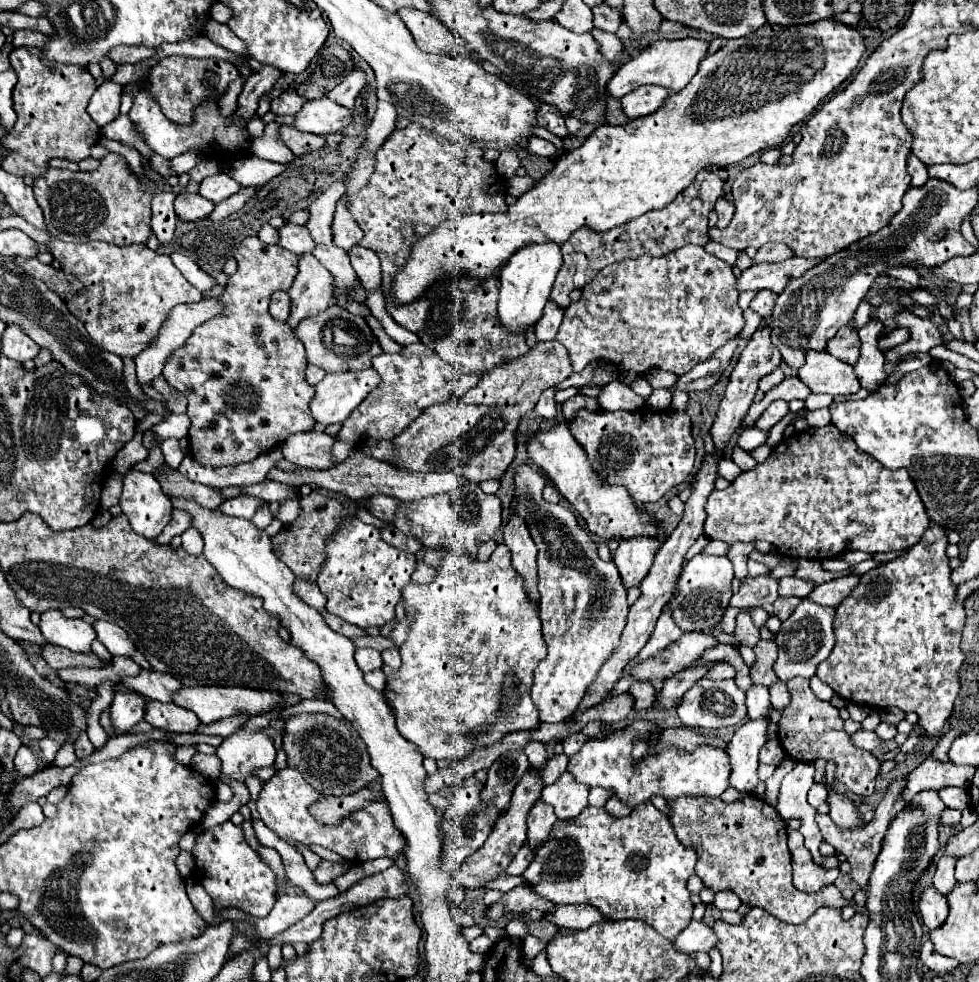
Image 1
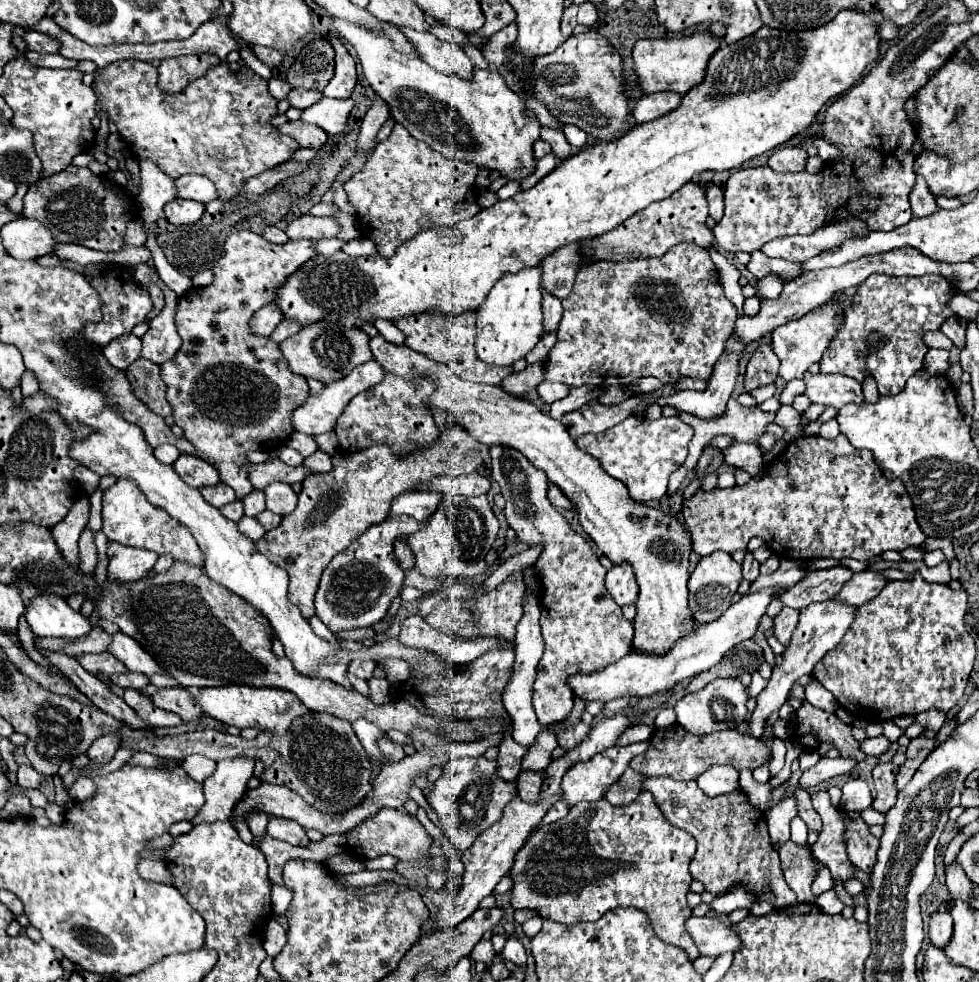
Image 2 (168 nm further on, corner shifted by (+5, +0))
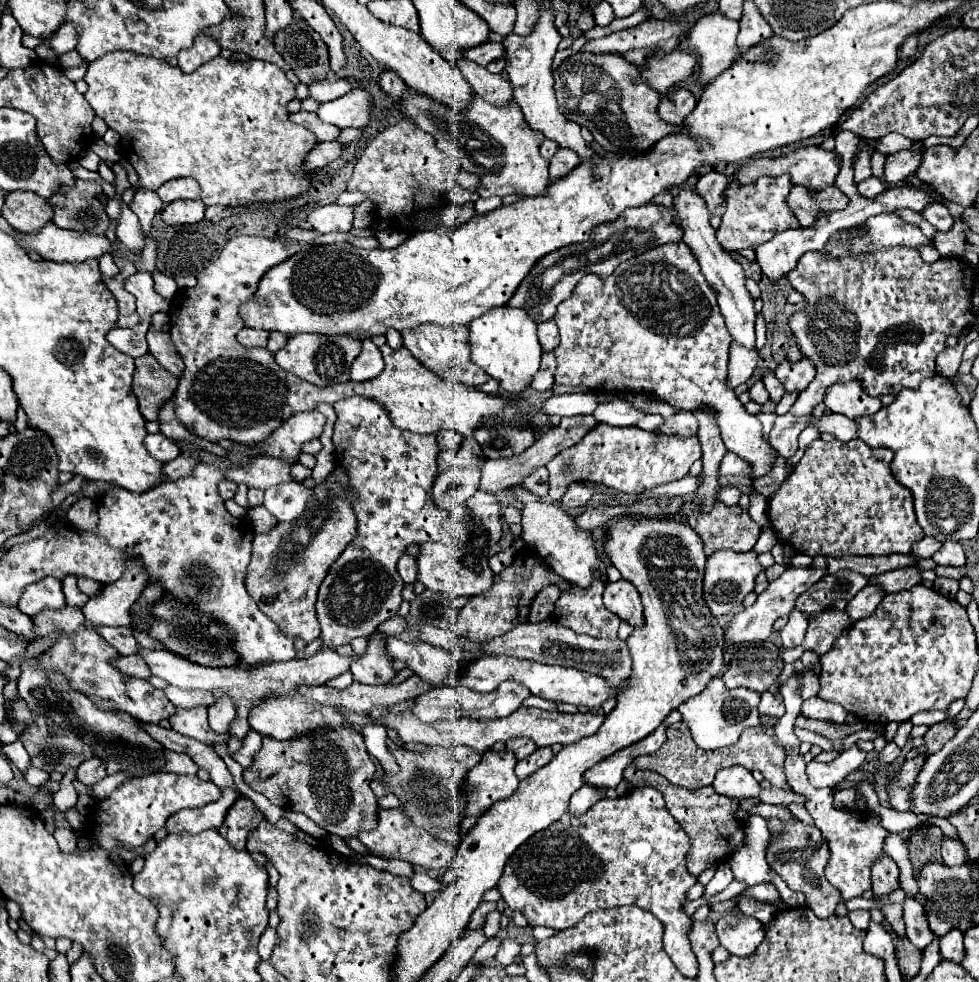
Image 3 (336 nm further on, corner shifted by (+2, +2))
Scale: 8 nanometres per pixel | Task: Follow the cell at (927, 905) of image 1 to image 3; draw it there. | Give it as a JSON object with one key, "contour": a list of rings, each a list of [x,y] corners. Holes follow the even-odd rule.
{"contour":[[[953,928],[945,936],[941,936],[941,956],[951,962],[961,962],[961,958],[963,958],[963,932]]]}

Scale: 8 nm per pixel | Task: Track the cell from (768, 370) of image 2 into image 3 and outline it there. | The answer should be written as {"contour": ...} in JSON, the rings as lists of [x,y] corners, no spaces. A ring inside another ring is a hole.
{"contour":[[[765,370],[765,374],[763,374],[763,378],[761,378],[761,382],[765,384],[765,388],[767,388],[767,392],[771,394],[771,400],[775,400],[775,402],[779,402],[779,400],[781,400],[781,396],[783,396],[783,392],[785,392],[785,388],[783,388],[783,384],[779,384],[779,380],[777,380],[777,376],[773,374],[773,370]]]}

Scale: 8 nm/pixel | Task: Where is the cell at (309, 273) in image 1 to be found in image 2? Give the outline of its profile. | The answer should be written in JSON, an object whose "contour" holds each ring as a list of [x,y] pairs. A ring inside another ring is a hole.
{"contour":[[[282,320],[280,322],[280,326],[272,332],[272,336],[270,336],[270,340],[274,340],[274,342],[282,342],[282,340],[286,340],[288,336],[292,336],[292,334],[296,334],[300,330],[300,326],[296,326],[296,322],[288,322],[288,320]]]}

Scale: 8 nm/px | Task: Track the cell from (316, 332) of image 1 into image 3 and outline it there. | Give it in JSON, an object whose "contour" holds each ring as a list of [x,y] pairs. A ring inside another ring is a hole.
{"contour":[[[295,334],[295,336],[289,336],[287,344],[279,352],[275,352],[275,360],[287,372],[291,372],[319,388],[325,388],[329,384],[339,384],[339,382],[349,380],[347,370],[359,352],[361,352],[361,340],[355,340],[353,336]]]}

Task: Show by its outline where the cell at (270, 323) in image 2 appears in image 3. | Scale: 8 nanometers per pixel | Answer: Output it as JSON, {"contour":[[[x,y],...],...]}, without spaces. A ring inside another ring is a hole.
{"contour":[[[243,328],[237,334],[237,340],[247,346],[247,348],[255,348],[255,346],[267,346],[267,338],[271,332],[267,330],[257,330],[257,328]]]}

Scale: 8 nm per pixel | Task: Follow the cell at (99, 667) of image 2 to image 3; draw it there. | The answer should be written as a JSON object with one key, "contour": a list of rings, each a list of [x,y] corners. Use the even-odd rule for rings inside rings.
{"contour":[[[131,654],[131,656],[117,656],[113,660],[113,666],[127,674],[127,676],[135,676],[135,678],[149,678],[151,672],[147,668],[147,664],[137,656],[137,654]]]}

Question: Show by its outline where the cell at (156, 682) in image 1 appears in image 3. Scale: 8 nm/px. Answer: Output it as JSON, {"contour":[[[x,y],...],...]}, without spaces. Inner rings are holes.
{"contour":[[[195,706],[195,708],[177,708],[175,714],[169,718],[171,726],[175,732],[183,736],[191,736],[199,742],[227,742],[229,736],[217,736],[209,722],[207,722],[207,708],[205,706]]]}

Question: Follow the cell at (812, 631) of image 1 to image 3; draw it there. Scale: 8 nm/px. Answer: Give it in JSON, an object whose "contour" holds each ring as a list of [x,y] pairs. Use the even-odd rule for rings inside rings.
{"contour":[[[865,586],[863,590],[859,590],[857,596],[847,602],[847,608],[845,608],[851,624],[855,624],[861,618],[871,616],[883,596],[885,592],[879,586]]]}

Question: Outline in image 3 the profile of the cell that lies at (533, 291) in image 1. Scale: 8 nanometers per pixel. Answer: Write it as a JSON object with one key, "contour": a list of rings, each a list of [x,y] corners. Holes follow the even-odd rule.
{"contour":[[[507,304],[491,308],[487,314],[475,318],[469,324],[471,360],[481,366],[491,378],[501,382],[505,392],[521,392],[529,386],[531,376],[539,370],[541,344],[537,340],[537,322],[523,312],[523,308],[511,308]]]}

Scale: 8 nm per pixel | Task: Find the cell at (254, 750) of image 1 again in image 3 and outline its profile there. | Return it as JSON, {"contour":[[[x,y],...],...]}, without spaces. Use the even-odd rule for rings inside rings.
{"contour":[[[223,788],[221,790],[221,798],[203,806],[203,808],[191,808],[191,810],[179,810],[177,814],[171,816],[171,820],[167,820],[165,828],[169,832],[191,832],[197,834],[201,830],[207,828],[221,828],[227,810],[231,808],[233,800],[237,800],[241,794],[231,790],[231,788]]]}

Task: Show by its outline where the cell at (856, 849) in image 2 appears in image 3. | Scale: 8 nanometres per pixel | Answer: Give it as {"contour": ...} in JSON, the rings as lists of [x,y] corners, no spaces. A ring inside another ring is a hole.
{"contour":[[[889,854],[879,856],[879,860],[871,864],[871,888],[875,898],[899,888],[899,866]]]}

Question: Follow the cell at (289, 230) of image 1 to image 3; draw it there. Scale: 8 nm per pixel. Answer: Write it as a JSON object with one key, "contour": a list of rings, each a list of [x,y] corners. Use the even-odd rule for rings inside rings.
{"contour":[[[337,204],[319,206],[309,214],[307,222],[319,234],[349,232],[353,222],[353,206],[337,206]]]}

